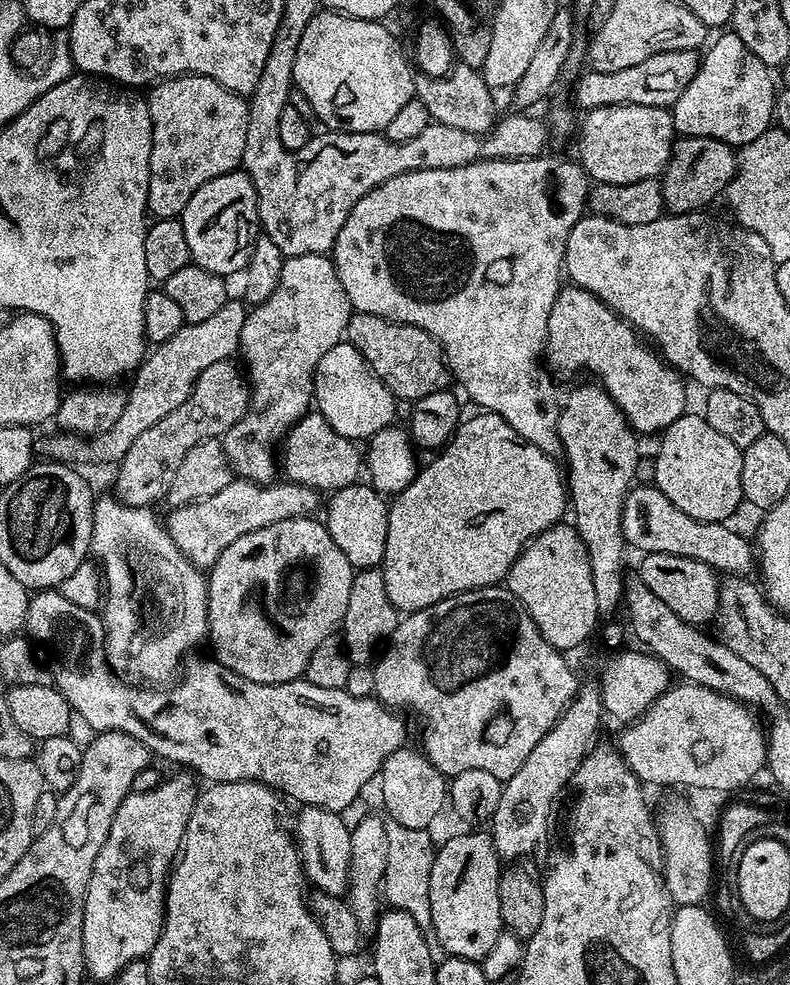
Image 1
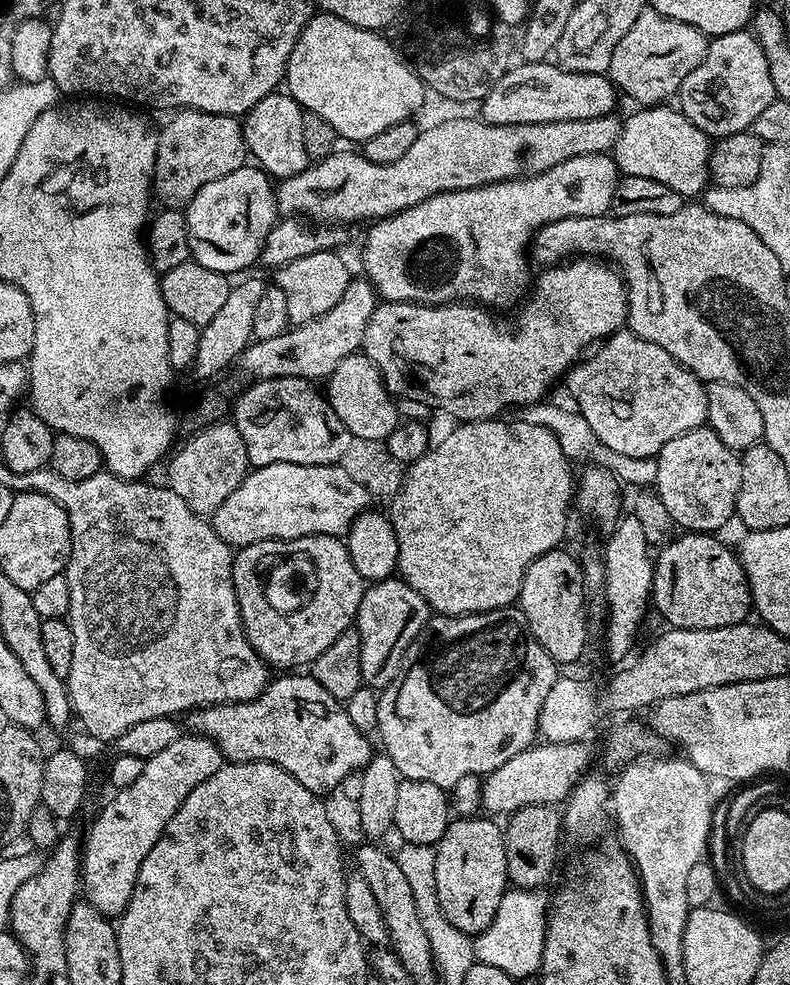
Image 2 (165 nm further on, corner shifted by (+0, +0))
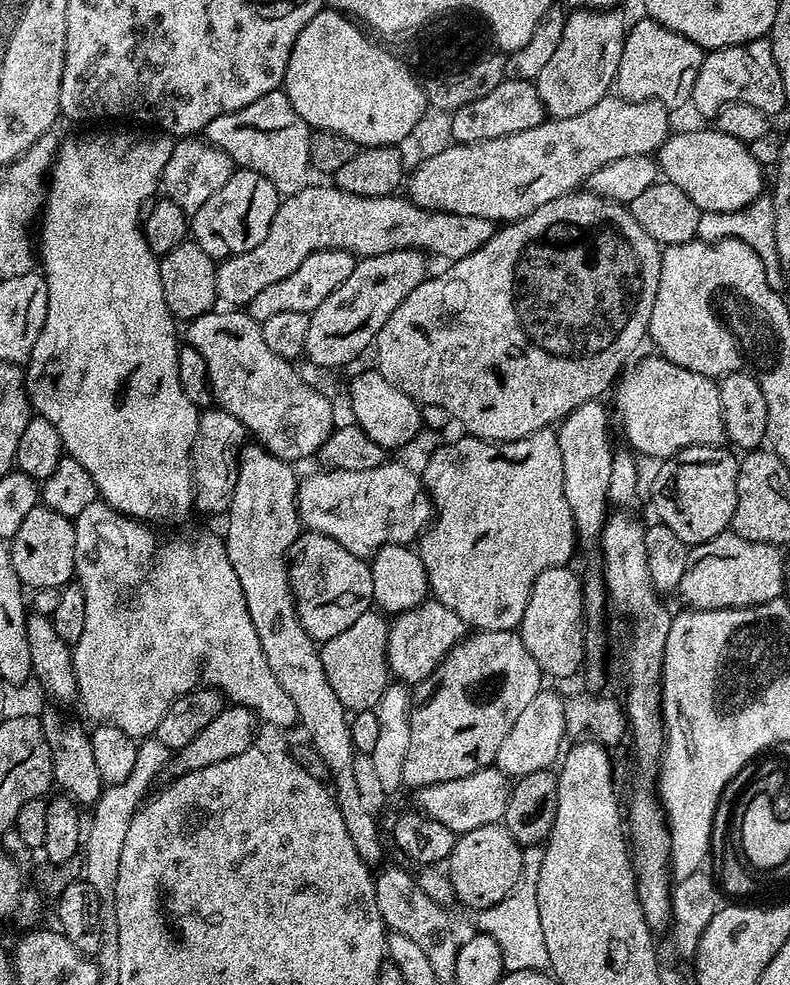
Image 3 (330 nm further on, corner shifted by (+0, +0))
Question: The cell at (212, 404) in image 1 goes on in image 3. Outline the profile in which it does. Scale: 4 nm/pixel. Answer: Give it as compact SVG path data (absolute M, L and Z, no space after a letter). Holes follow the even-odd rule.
M415 249L390 250L386 254L357 259L354 270L322 306L310 313L304 356L320 368L340 368L371 349L376 336L386 326L386 318L398 310L402 298L429 275L425 253Z

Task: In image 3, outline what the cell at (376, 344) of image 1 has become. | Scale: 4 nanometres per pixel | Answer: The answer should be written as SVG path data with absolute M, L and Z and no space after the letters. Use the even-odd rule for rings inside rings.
M577 190L562 198L554 198L554 202L538 206L538 210L526 214L520 220L499 227L486 246L474 250L474 254L466 254L466 258L451 261L441 276L429 275L421 284L414 286L414 290L402 298L398 310L386 318L386 326L382 326L376 336L375 371L380 372L382 378L390 382L390 386L398 386L402 394L417 404L442 406L442 410L446 410L453 421L460 420L467 435L477 436L479 440L517 440L543 428L552 428L578 406L591 400L600 400L603 392L607 393L615 385L620 373L637 355L636 347L648 336L650 314L658 294L661 251L661 245L650 238L642 226L638 226L631 207L619 204L617 200L596 196L587 190Z

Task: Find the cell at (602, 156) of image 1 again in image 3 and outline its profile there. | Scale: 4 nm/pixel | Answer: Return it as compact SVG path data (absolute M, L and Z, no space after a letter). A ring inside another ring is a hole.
M715 127L696 128L693 132L673 131L658 149L658 168L663 179L668 180L678 190L686 190L690 202L698 206L701 212L737 212L747 204L761 199L764 188L765 169L754 158L751 147L738 138L730 138L730 134L722 134Z

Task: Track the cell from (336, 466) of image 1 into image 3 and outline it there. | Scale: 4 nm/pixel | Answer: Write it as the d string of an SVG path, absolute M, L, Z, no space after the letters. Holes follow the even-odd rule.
M244 310L220 311L207 312L186 324L187 347L206 358L213 401L225 412L234 414L245 430L256 435L255 443L270 454L289 462L315 457L337 423L331 402L300 377L293 361L274 354L266 346L261 321L250 318Z

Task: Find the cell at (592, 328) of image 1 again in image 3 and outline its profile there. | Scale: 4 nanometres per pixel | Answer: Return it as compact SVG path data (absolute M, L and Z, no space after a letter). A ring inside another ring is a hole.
M651 355L625 367L611 393L614 424L620 427L625 442L629 444L625 445L640 456L661 458L675 456L695 444L723 445L726 437L722 402L718 402L719 383L711 376L686 370L665 356Z

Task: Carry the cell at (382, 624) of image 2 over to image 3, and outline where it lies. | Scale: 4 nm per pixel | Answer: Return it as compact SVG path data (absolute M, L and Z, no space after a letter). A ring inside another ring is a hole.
M434 598L399 613L388 626L388 671L397 681L416 686L432 673L444 656L466 635L466 625L454 610L446 610Z

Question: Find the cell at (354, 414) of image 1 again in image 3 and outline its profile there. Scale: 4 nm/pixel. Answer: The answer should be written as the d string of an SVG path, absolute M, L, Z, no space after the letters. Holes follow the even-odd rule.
M378 371L360 372L353 378L352 385L348 388L348 404L352 407L351 419L354 424L385 450L404 448L422 432L421 405L402 394L398 386L390 386L390 382L386 382L386 378L382 378Z

